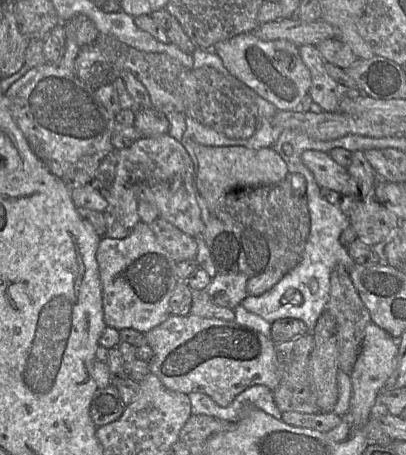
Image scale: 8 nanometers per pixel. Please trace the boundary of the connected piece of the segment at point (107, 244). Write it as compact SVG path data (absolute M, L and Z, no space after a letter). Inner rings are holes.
M138 222L132 232L123 239L103 237L96 252L102 284L102 306L106 326L122 329L134 329L146 334L164 322L171 314L169 300L179 279L176 275L177 263L167 251L159 244L155 234L145 222Z

